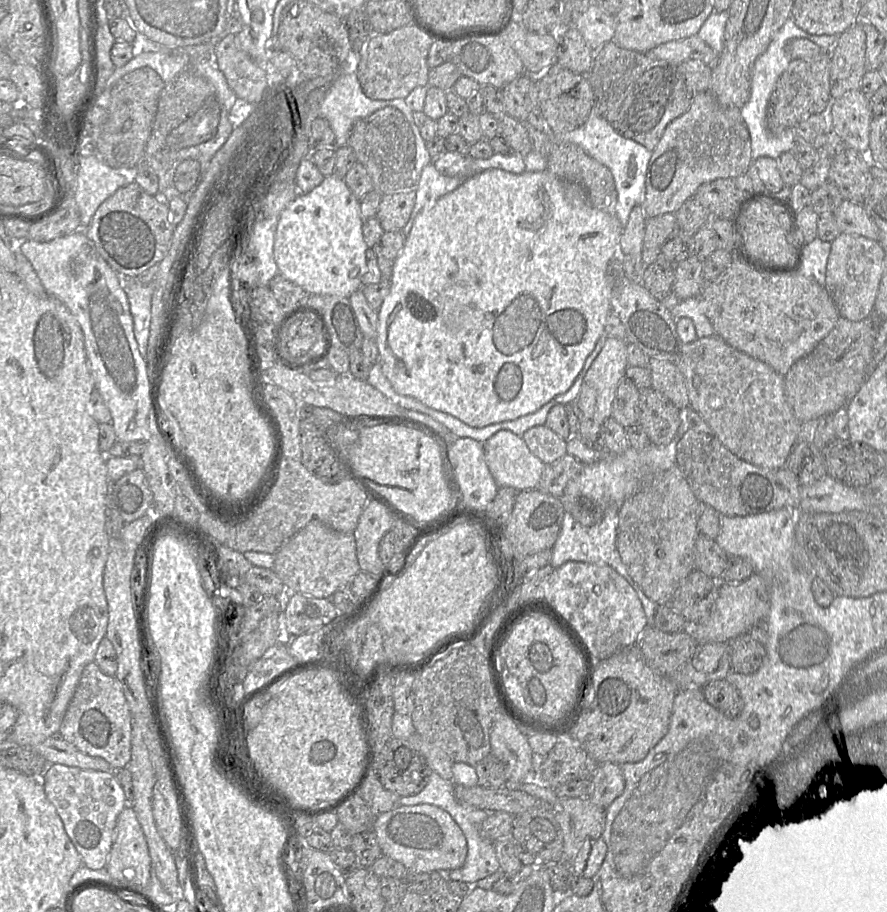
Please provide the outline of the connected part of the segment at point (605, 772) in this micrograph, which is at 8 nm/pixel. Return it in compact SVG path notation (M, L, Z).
M601 763L591 780L592 789L589 798L602 808L607 808L622 794L625 787L621 766L617 763Z

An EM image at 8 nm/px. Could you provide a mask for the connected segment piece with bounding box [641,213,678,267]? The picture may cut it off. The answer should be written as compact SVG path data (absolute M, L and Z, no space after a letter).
M665 213L646 219L645 235L642 247L642 263L647 267L661 254L661 248L666 238L677 227L674 213Z

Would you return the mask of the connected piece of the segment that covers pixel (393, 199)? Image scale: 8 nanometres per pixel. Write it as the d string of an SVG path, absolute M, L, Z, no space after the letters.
M396 191L382 195L375 217L384 231L401 231L416 201L416 191Z

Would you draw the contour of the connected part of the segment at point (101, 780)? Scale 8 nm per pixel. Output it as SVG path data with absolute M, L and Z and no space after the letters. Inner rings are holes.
M48 764L42 775L42 783L83 865L92 870L104 868L113 844L117 818L127 805L124 791L115 774Z

